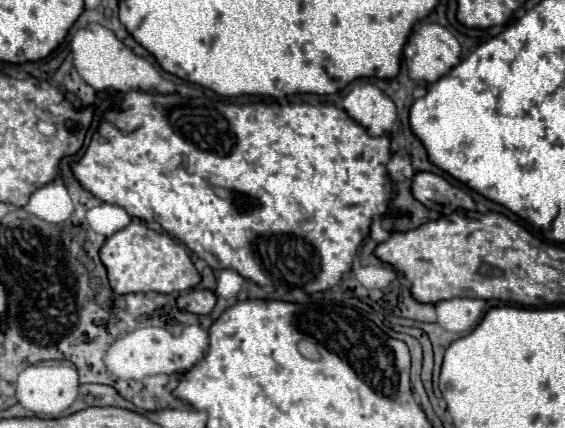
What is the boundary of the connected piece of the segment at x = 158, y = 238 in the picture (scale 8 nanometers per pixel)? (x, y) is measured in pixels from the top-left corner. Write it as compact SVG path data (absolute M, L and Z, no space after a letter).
M131 222L127 228L109 236L101 248L101 260L107 268L111 288L117 294L129 292L159 292L181 294L195 288L201 282L201 274L191 262L183 244L167 234L157 234L143 222Z

